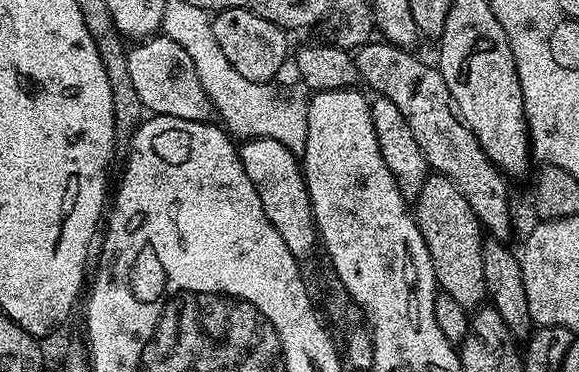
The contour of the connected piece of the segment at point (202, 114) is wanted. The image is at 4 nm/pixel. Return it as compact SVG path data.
M163 36L145 38L133 46L136 47L127 51L130 81L145 111L195 122L206 122L213 117L212 101L206 96L206 88L202 88L202 80L198 80L198 68L194 68L194 60L190 60L186 48Z

